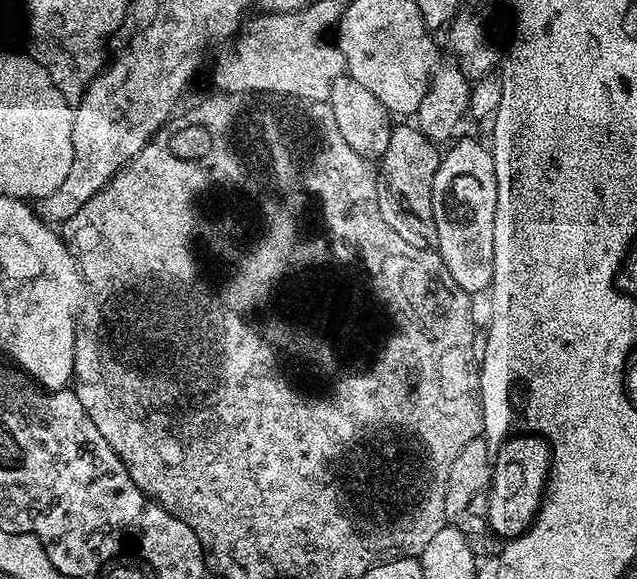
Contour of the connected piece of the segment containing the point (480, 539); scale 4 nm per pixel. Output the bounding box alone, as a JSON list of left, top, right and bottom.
[446,438,502,556]

